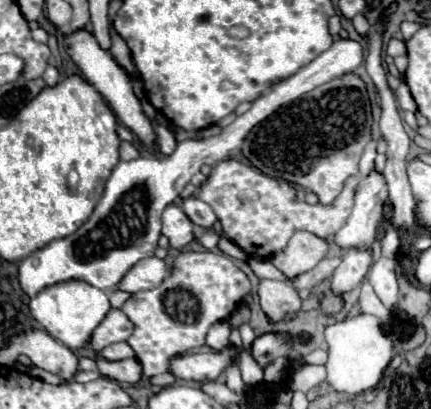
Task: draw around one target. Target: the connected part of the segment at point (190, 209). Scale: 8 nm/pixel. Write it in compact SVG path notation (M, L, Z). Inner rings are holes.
M191 196L191 198L185 198L181 202L181 210L189 216L189 220L197 226L203 226L203 228L211 228L213 222L217 220L215 212L211 210L209 204L205 204L203 200L199 200L197 196Z

